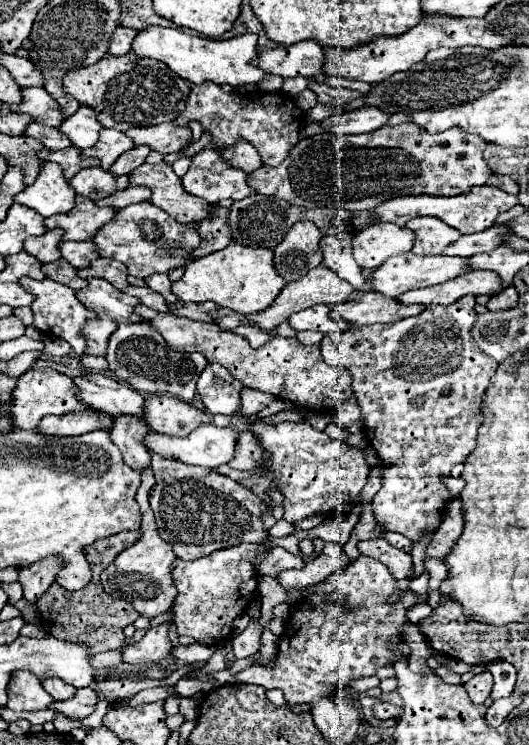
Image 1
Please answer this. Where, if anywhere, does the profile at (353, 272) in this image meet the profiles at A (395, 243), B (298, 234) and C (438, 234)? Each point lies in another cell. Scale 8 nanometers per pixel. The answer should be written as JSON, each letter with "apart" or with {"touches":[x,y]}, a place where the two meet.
{"A":{"touches":[354,258]},"B":{"touches":[320,250]},"C":"apart"}

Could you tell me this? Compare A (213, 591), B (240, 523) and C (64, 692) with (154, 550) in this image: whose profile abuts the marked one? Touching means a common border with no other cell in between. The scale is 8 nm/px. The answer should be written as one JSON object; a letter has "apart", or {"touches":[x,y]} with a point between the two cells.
{"A":{"touches":[173,583]},"B":{"touches":[154,516]},"C":"apart"}

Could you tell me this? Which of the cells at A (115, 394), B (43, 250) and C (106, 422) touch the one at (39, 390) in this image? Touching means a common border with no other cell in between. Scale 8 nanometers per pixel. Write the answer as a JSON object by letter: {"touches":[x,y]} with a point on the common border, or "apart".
{"A":{"touches":[78,396]},"B":"apart","C":{"touches":[59,415]}}

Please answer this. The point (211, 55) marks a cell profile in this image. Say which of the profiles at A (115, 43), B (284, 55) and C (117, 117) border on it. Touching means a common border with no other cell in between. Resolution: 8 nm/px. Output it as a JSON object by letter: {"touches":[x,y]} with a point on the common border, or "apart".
{"A":{"touches":[132,40]},"B":{"touches":[258,66]},"C":{"touches":[163,64]}}

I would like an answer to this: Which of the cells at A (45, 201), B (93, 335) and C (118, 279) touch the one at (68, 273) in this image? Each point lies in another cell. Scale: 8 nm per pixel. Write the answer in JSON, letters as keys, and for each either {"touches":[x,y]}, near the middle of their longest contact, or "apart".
{"A":"apart","B":{"touches":[82,288]},"C":{"touches":[80,276]}}

